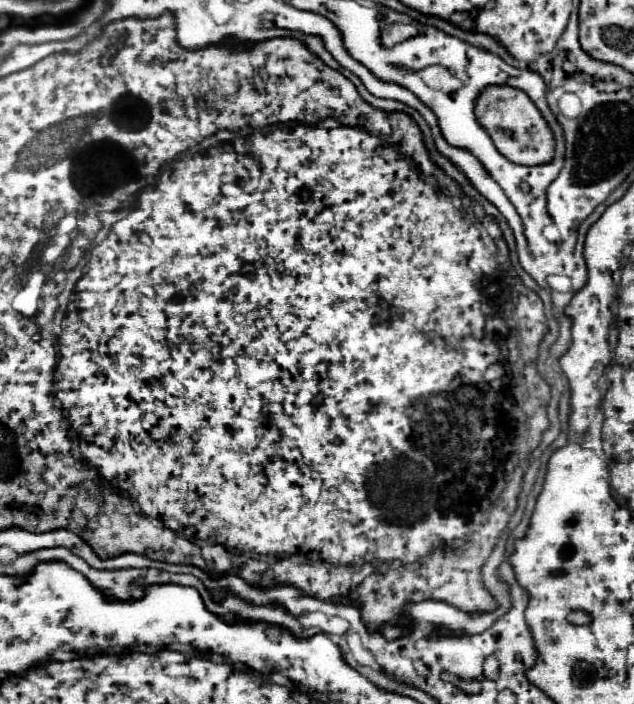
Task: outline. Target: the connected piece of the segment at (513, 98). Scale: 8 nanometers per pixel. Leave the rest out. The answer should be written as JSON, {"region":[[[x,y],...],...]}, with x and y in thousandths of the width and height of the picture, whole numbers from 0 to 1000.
{"region":[[[770,122],[751,145],[751,168],[770,185],[789,219],[795,219],[811,233],[849,236],[864,233],[874,224],[874,190],[845,148],[823,131],[804,122]]]}

